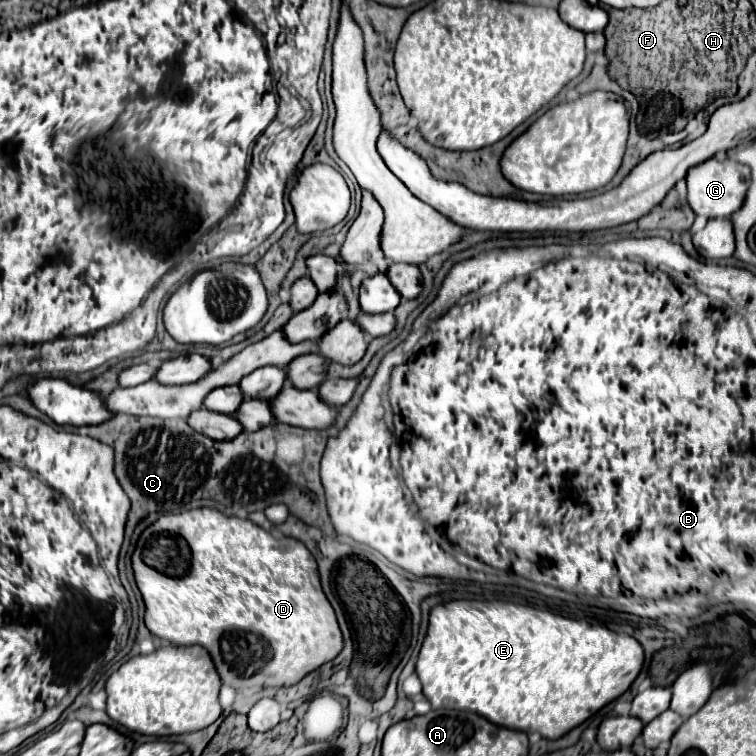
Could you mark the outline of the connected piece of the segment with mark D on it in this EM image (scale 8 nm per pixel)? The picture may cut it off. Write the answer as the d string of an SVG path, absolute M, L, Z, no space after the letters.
M214 508L160 516L140 534L132 568L146 604L146 628L176 646L206 648L222 682L232 688L292 686L342 650L342 634L322 592L314 556L300 540L278 538L250 520L230 518Z

